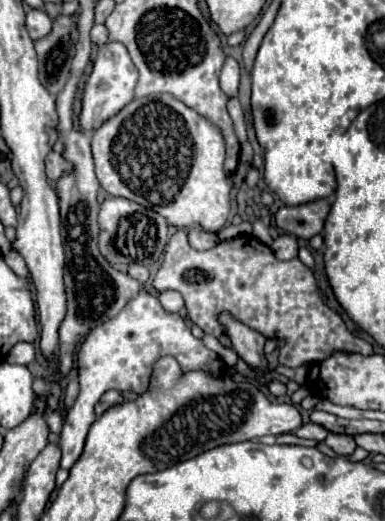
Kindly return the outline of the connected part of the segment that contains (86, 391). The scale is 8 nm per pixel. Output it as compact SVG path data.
M145 289L135 299L131 299L119 315L97 325L97 329L93 329L85 337L79 349L81 391L77 401L67 413L67 419L59 437L59 447L63 451L61 469L71 469L73 463L83 453L87 431L95 421L93 407L101 399L101 395L109 389L143 393L145 385L149 385L149 373L151 373L153 361L165 355L175 357L185 371L205 369L213 373L215 369L225 369L225 363L221 361L221 357L211 349L207 349L201 339L195 339L191 335L191 329L185 325L181 315L165 313L165 309L161 309L159 299L147 293Z

